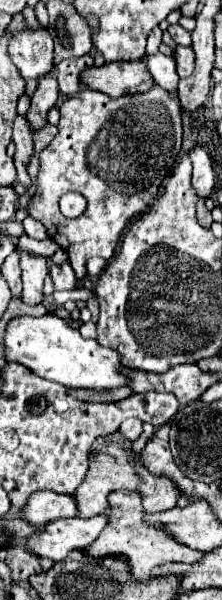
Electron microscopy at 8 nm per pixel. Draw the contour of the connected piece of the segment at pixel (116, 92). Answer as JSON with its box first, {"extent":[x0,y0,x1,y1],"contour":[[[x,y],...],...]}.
{"extent":[81,61,153,97],"contour":[[[141,61],[105,63],[101,67],[89,67],[81,75],[81,83],[93,91],[101,91],[109,97],[121,97],[125,93],[147,91],[153,85],[145,65]]]}

